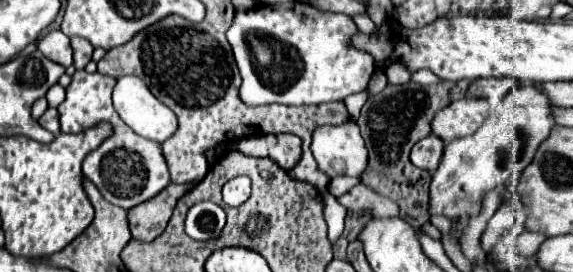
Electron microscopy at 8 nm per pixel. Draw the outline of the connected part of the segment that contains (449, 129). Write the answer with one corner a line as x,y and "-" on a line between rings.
460,99
440,109
432,119
432,135
450,143
472,135
488,117
488,103
484,99

